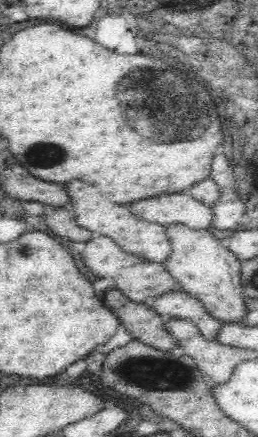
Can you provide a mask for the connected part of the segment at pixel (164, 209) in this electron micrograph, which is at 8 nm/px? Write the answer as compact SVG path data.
M186 192L162 194L128 205L137 218L159 224L184 225L192 230L206 230L213 226L212 207L198 202Z

